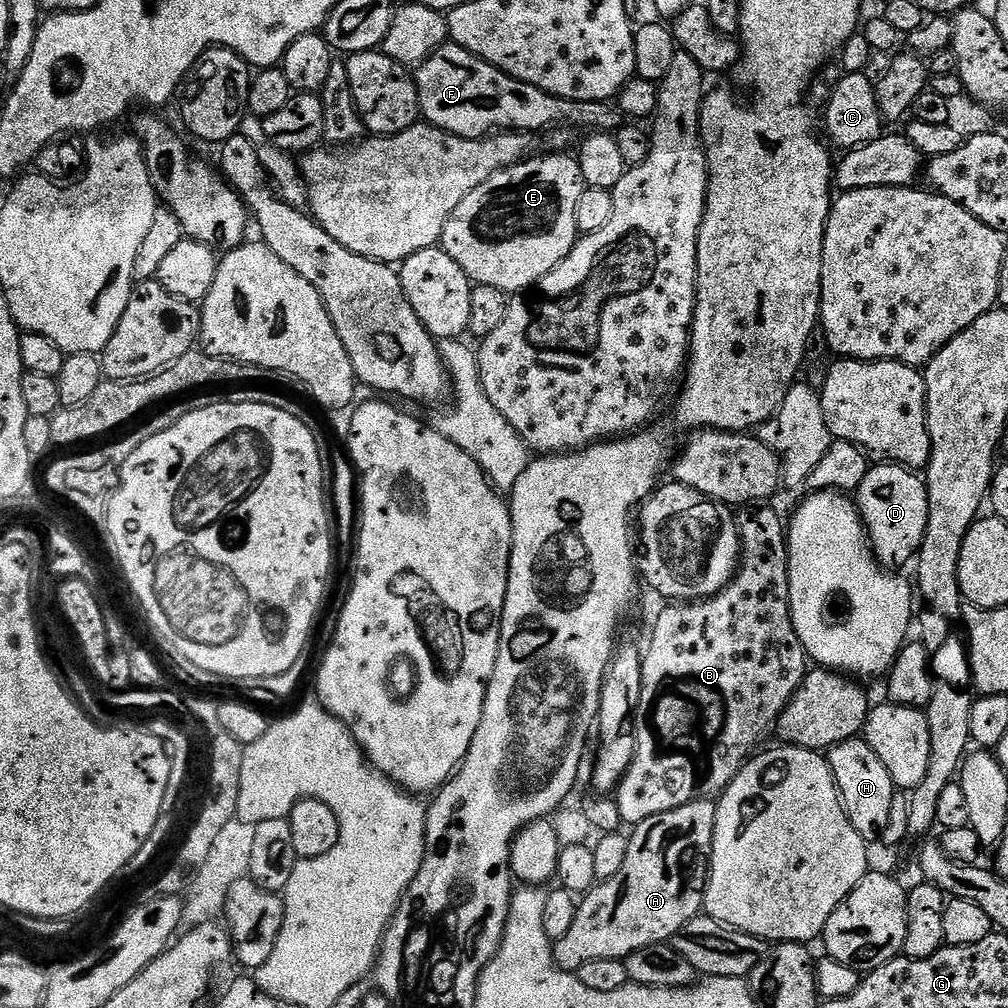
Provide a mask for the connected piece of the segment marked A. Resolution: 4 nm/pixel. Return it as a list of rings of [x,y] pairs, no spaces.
[[[706,799],[692,800],[686,806],[678,806],[674,810],[666,810],[662,814],[654,814],[650,818],[646,818],[641,824],[635,825],[628,836],[626,863],[622,866],[622,870],[618,870],[618,874],[614,874],[614,878],[597,883],[596,887],[579,901],[574,923],[571,924],[566,938],[557,940],[551,945],[552,956],[556,959],[556,967],[561,968],[564,972],[575,974],[579,968],[586,966],[586,962],[594,962],[594,958],[614,958],[615,960],[624,961],[627,956],[634,954],[634,950],[642,950],[642,946],[663,944],[671,941],[672,936],[678,934],[678,930],[682,930],[682,926],[686,926],[686,922],[690,922],[696,916],[701,915],[704,907],[704,890],[708,886],[708,870],[712,858],[715,821],[716,804],[711,799]]]

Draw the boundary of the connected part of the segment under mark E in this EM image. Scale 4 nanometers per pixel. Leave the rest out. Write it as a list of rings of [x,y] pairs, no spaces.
[[[575,155],[532,159],[525,159],[513,168],[503,168],[494,174],[494,178],[482,182],[478,190],[470,190],[446,222],[440,244],[444,252],[466,270],[473,285],[494,286],[509,294],[523,293],[550,274],[550,270],[564,261],[576,244],[576,207],[586,187],[579,159]]]

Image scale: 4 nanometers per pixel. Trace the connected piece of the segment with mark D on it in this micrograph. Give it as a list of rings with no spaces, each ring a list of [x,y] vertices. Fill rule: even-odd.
[[[880,462],[869,467],[866,478],[862,478],[854,493],[856,507],[864,520],[868,532],[868,542],[873,553],[885,569],[895,569],[895,564],[904,564],[913,559],[920,551],[920,543],[926,534],[928,521],[928,486],[920,480],[915,471],[902,464]]]

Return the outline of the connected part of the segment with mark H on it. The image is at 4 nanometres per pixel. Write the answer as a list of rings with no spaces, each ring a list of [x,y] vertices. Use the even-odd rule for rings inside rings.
[[[863,738],[835,744],[827,749],[826,759],[836,779],[840,801],[843,802],[846,814],[850,818],[850,826],[854,826],[858,834],[862,834],[865,842],[879,841],[886,825],[890,823],[890,805],[893,804],[898,791],[890,778],[890,770],[882,766],[882,758],[878,758],[878,754],[870,750]]]

